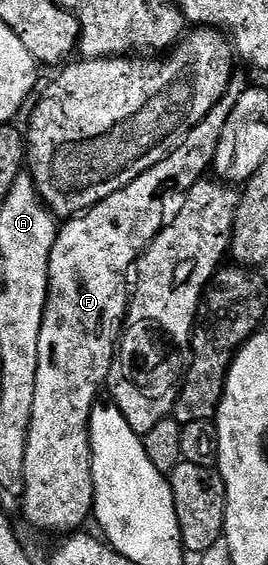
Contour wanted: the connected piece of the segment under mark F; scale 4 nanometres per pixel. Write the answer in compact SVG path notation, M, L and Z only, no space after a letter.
M239 79L232 80L231 85L227 88L227 93L213 107L212 111L203 121L197 123L188 133L187 138L183 141L183 146L180 149L172 148L164 157L161 163L144 168L142 172L135 176L133 183L129 183L129 187L117 191L113 195L109 195L101 203L97 203L92 209L81 214L72 216L68 225L64 224L59 231L59 238L51 252L51 271L49 273L49 295L47 296L47 306L43 312L43 323L41 325L41 343L38 347L39 359L37 361L37 391L33 395L33 415L29 423L29 439L27 440L27 451L25 453L25 471L23 472L23 487L21 490L21 498L23 497L23 511L28 519L35 525L40 525L43 529L67 529L63 531L75 531L83 525L92 516L94 510L94 475L93 470L93 452L90 441L90 419L91 412L97 406L100 400L99 388L108 384L109 378L117 364L117 350L121 344L123 330L125 328L125 318L129 308L129 285L127 289L127 272L136 268L137 262L140 260L141 254L151 244L152 239L157 236L167 224L172 216L173 210L176 208L177 199L182 198L190 189L193 188L198 181L204 180L207 168L215 161L215 156L219 153L219 140L228 132L231 124L231 113L237 102L237 98L243 93L245 85L239 82Z

